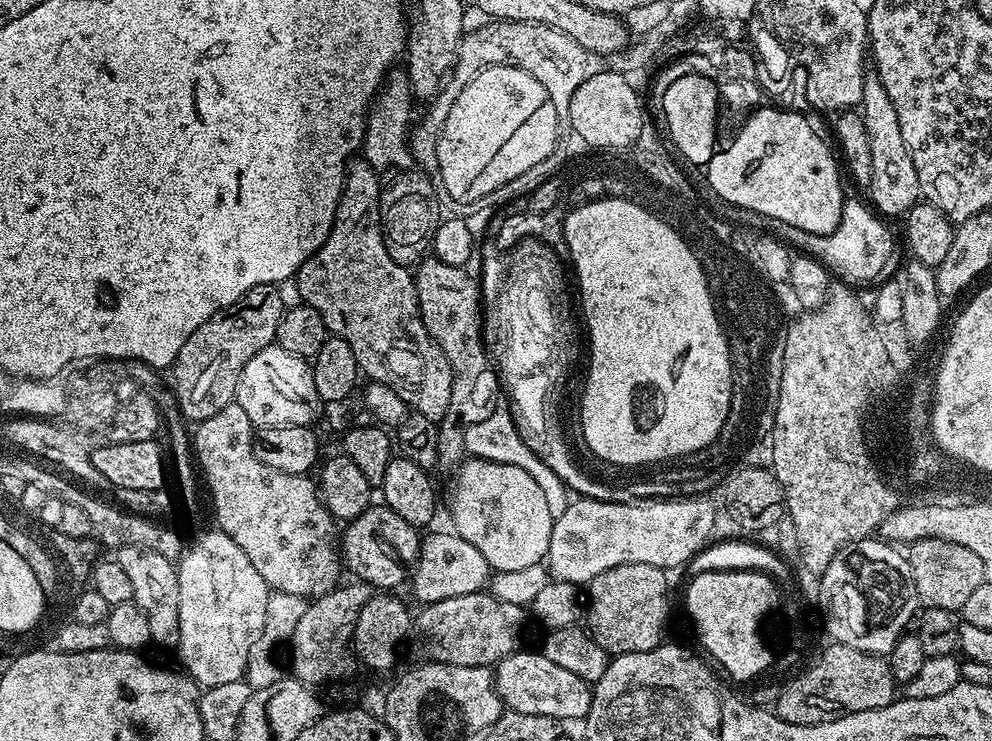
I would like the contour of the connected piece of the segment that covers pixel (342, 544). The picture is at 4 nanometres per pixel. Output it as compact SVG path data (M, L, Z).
M370 506L362 515L353 520L347 521L345 530L338 540L338 547L342 557L342 564L345 569L348 568L353 572L357 581L363 582L376 590L396 590L400 583L405 583L410 569L415 565L416 560L420 557L421 533L406 518L398 518L394 510L387 506Z

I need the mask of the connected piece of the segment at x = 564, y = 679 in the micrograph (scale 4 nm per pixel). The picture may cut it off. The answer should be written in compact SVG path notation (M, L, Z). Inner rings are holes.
M543 651L512 652L494 668L496 689L505 709L522 714L546 714L550 718L567 722L567 720L583 721L590 710L592 688L578 674L550 662Z

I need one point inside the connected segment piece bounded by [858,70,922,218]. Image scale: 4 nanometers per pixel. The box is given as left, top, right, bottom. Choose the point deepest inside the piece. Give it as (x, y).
(895, 189)

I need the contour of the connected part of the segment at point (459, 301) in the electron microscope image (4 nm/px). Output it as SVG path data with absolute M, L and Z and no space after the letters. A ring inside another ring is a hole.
M424 258L415 265L414 279L420 317L430 338L440 347L452 367L450 406L439 421L436 463L442 469L455 469L465 459L463 435L474 423L494 414L502 400L502 389L493 361L484 353L486 339L482 331L482 289L467 267L446 266L435 258Z

